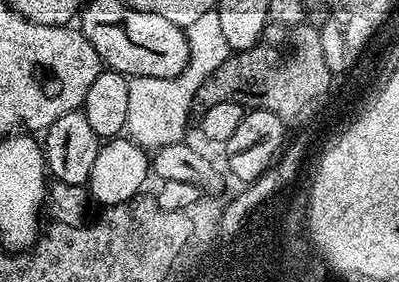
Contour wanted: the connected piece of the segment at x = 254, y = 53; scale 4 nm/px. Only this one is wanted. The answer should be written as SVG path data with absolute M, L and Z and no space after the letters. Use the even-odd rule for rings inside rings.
M300 25L288 28L284 33L287 34L276 45L263 39L253 47L232 52L205 83L197 87L194 108L202 111L217 103L237 103L247 111L273 111L273 115L281 120L301 115L326 88L327 73L315 33Z

